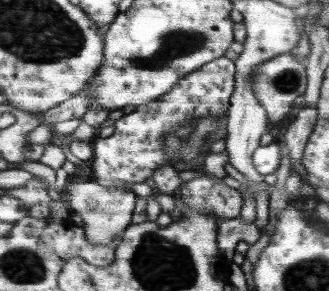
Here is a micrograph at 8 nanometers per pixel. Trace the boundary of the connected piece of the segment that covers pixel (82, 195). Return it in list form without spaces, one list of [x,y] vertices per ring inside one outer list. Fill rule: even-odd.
[[[90,179],[86,182],[68,185],[66,191],[63,191],[62,199],[68,209],[74,211],[84,221],[84,233],[87,234],[88,241],[116,249],[112,240],[116,239],[116,236],[122,237],[122,232],[130,227],[130,217],[132,217],[136,195],[134,192],[130,193],[128,188],[103,186]]]

